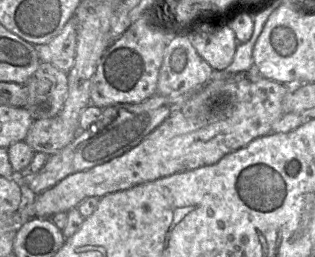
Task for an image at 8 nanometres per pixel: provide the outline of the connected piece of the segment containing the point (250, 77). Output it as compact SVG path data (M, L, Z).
M253 67L245 72L245 73L237 73L235 75L229 75L226 73L226 71L223 72L215 72L222 74L219 77L213 77L208 83L203 85L201 88L196 90L193 95L190 97L190 99L178 110L173 112L162 124L160 124L154 131L152 131L139 145L132 148L128 152L124 153L123 155L114 158L104 164L97 165L89 170L77 172L74 174L71 174L61 180L59 183L57 183L52 188L38 194L35 196L28 196L24 201L22 207L21 207L21 214L24 216L25 220L29 220L33 217L39 217L39 218L51 218L54 214L58 212L68 212L72 208L77 208L78 205L85 200L88 197L98 197L102 198L103 196L118 192L121 190L126 190L129 188L132 188L134 186L151 182L160 178L164 178L167 176L171 176L176 173L185 172L194 170L203 166L209 166L212 164L217 163L220 161L225 155L234 152L236 150L239 150L245 146L247 146L251 141L255 140L256 138L259 138L261 136L268 135L269 133L272 133L272 125L273 123L282 116L282 102L286 94L290 91L290 86L286 86L284 84L281 84L279 82L267 79L260 75L256 69Z

